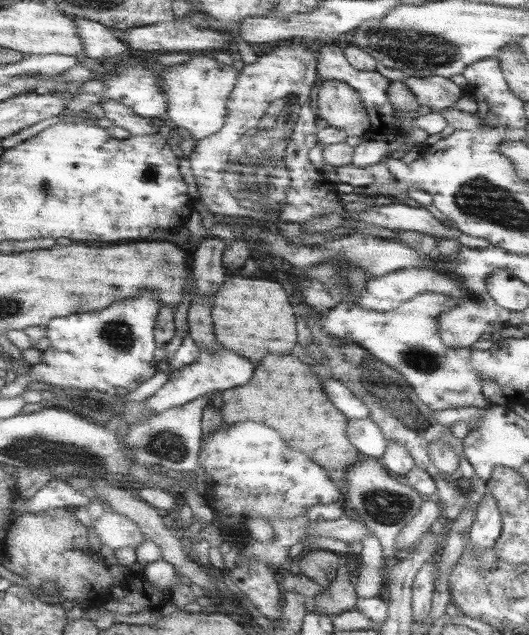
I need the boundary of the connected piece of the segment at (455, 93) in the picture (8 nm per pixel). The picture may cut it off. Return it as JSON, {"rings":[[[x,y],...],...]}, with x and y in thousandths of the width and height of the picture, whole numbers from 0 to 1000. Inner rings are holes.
{"rings":[[[771,120],[760,128],[783,150],[792,167],[805,167],[813,175],[851,170],[873,151],[871,137],[834,120]]]}

